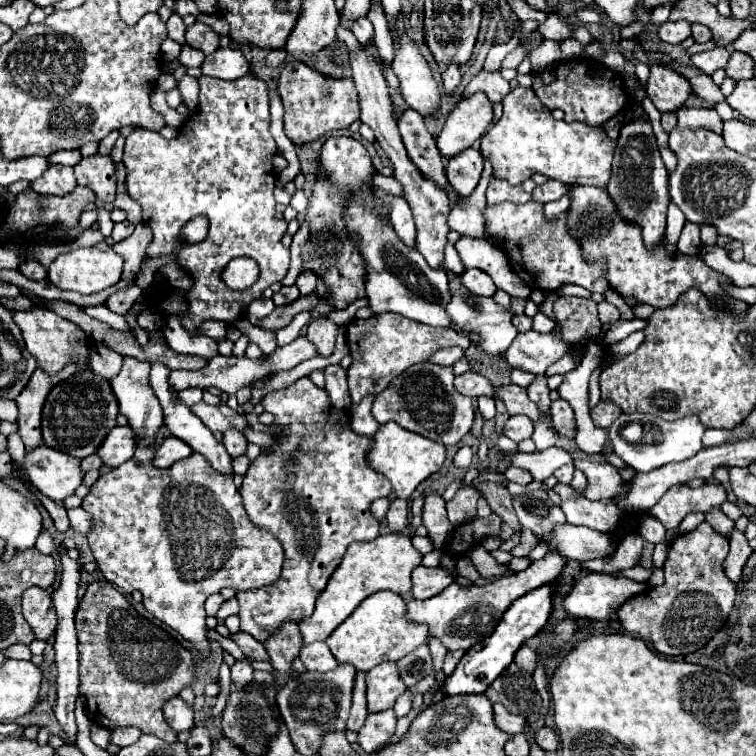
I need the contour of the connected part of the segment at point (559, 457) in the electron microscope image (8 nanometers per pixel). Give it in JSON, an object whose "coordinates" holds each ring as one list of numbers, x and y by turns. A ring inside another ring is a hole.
{"coordinates":[[550,447,542,453,518,453,514,457,514,467,530,471,536,481,548,479,558,467,566,463,572,463,572,457,560,447]]}

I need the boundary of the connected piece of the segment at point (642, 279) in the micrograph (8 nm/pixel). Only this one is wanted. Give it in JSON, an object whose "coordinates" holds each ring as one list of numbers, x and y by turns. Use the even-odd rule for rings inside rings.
{"coordinates":[[576,185,576,187,570,187,568,193,572,197,572,205,568,213,568,227,572,229,576,239,582,243,582,251,588,261,594,261,598,257,608,259,608,269,604,275,618,295,634,297,640,303,648,303,656,309,664,309,664,307,674,305,678,295,682,295,684,291,698,287,710,301,722,299,724,305,734,313,748,311,748,305,744,301,732,299,722,289,722,283,730,283,728,277,710,269,700,257,688,257,678,251,668,255,664,249,664,243,648,251,642,243,640,227,630,225,620,219,612,199,608,197,604,189]]}

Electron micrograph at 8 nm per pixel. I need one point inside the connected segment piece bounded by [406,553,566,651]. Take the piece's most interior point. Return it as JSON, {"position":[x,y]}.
{"position":[460,617]}

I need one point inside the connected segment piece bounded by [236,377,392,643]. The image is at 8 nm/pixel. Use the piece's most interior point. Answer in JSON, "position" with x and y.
{"position":[313,490]}

